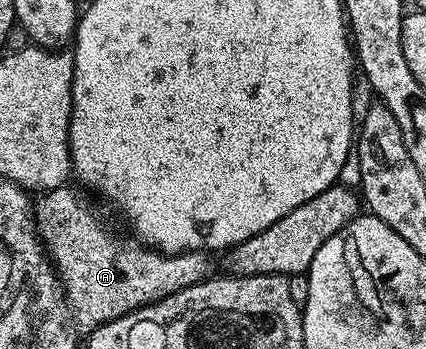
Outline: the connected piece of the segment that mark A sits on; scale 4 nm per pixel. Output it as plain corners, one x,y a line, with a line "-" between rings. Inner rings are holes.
62,189
59,191
46,191
38,194
35,199
35,211
38,216
49,215
49,219
40,220
39,234
46,244
57,251
85,251
85,255
65,255
59,263
59,279
63,284
63,294
67,310
72,322
82,332
88,333
93,328
103,325
107,321
115,321
135,309
145,307
149,303
158,303
163,297
175,293
184,287
202,283
210,278
213,271
219,267
212,254
208,251
178,251
166,253
156,250
136,238
124,239
113,231
108,231
99,220
93,216
93,211
85,207
85,199
77,191

